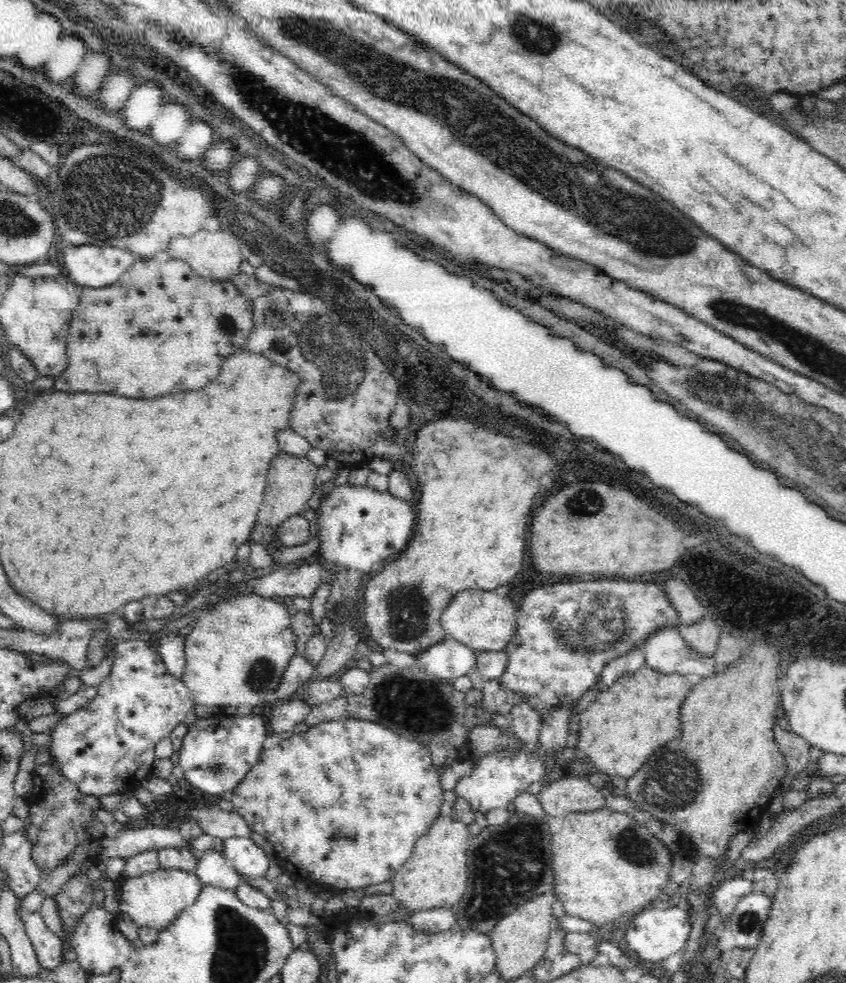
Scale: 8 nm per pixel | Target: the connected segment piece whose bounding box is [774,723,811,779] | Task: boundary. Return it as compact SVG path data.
M777 723L774 726L775 742L786 759L786 777L796 778L804 775L808 764L811 745L792 731L783 730Z

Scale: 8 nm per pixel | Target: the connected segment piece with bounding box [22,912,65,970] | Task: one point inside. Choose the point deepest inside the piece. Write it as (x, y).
(48, 946)

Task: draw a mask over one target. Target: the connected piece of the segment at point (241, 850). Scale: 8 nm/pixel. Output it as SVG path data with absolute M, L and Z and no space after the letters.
M232 837L223 842L225 858L241 878L264 878L269 868L269 859L264 850L250 839Z

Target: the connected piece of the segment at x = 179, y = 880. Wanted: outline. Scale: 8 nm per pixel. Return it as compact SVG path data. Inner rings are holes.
M161 867L137 877L122 877L114 886L117 887L118 912L127 914L138 928L153 928L160 932L166 930L182 910L194 904L204 884L195 872Z

